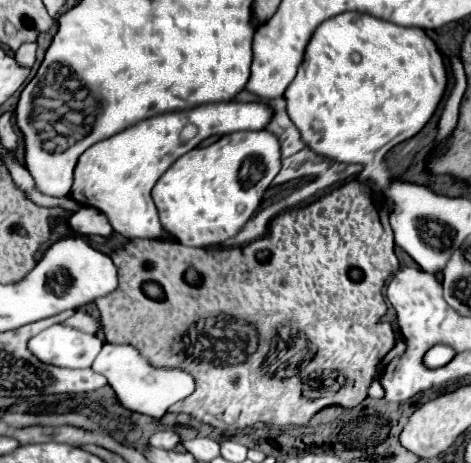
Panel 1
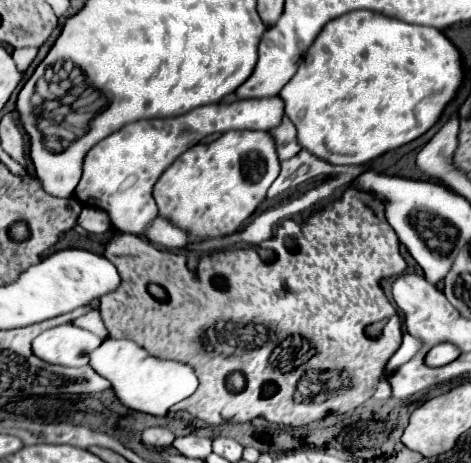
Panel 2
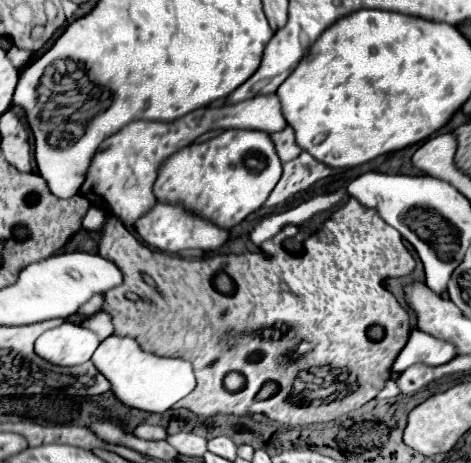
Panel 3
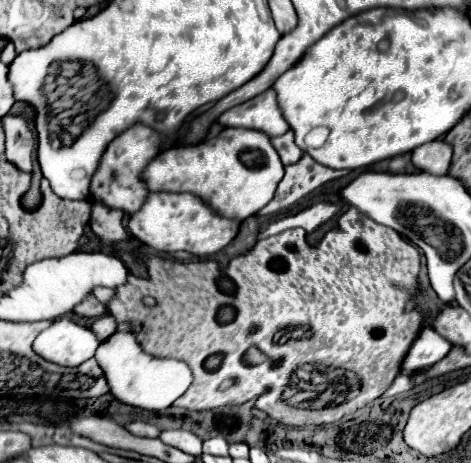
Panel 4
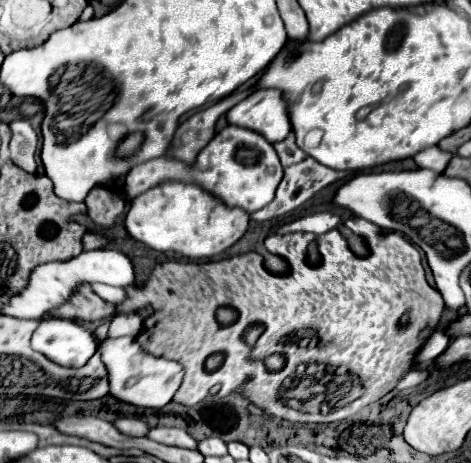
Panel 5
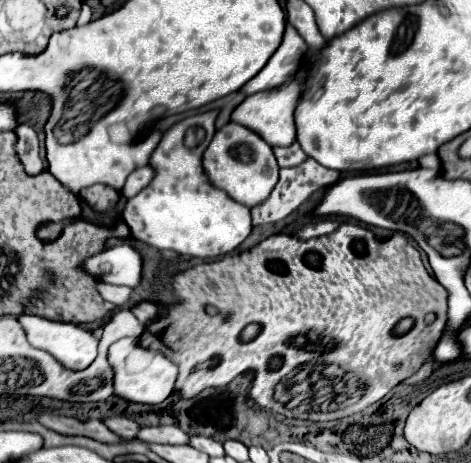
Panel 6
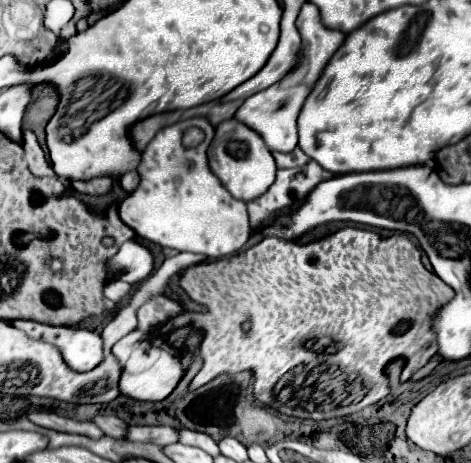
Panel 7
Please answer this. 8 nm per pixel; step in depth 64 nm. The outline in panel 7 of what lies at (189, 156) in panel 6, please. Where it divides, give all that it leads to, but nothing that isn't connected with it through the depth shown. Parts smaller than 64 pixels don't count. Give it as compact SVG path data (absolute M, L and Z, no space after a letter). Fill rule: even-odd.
M190 118L190 120L162 128L142 152L142 160L138 166L140 184L120 204L120 208L118 208L120 220L126 226L130 226L140 238L144 238L152 244L158 244L162 248L176 248L178 252L198 252L198 254L206 254L208 258L224 258L224 256L232 256L234 252L238 252L250 238L252 228L248 222L246 204L236 200L224 188L224 184L216 178L216 174L212 174L212 170L208 166L206 150L210 146L212 138L214 138L214 128L204 118ZM192 126L196 126L204 132L204 140L196 148L186 148L182 144L182 136Z

